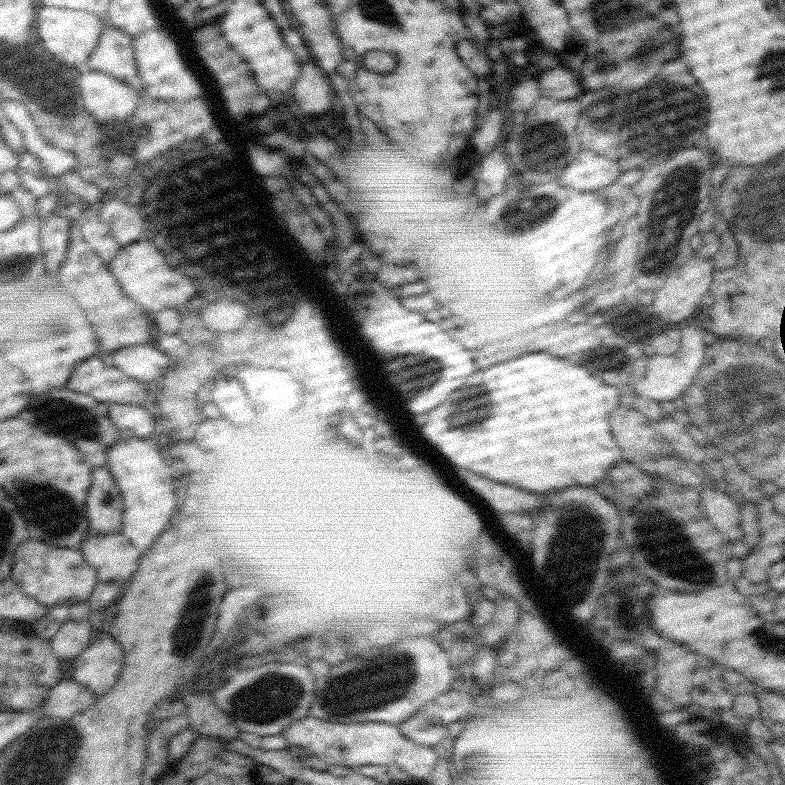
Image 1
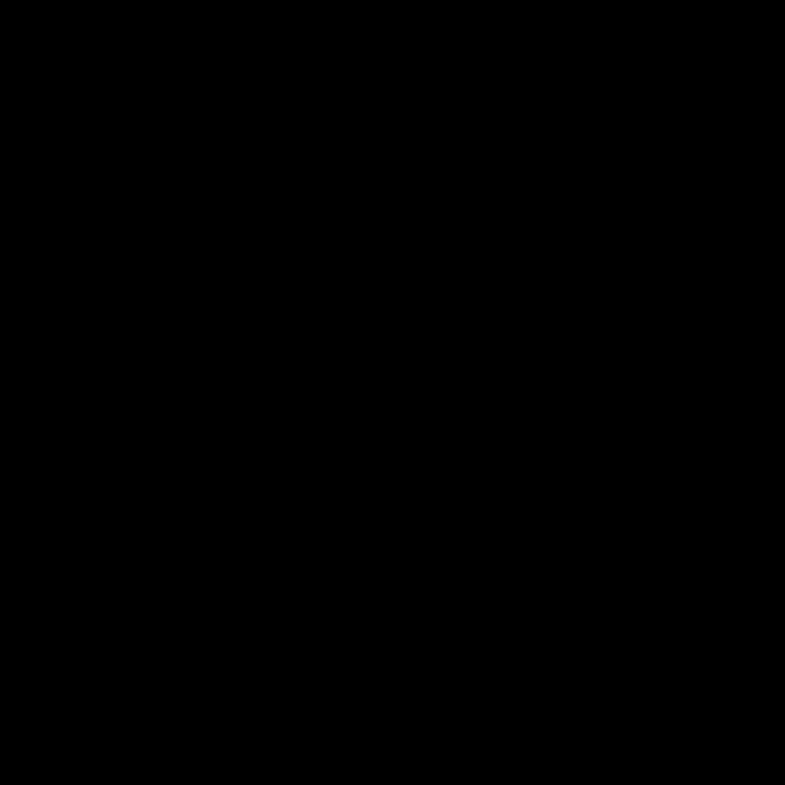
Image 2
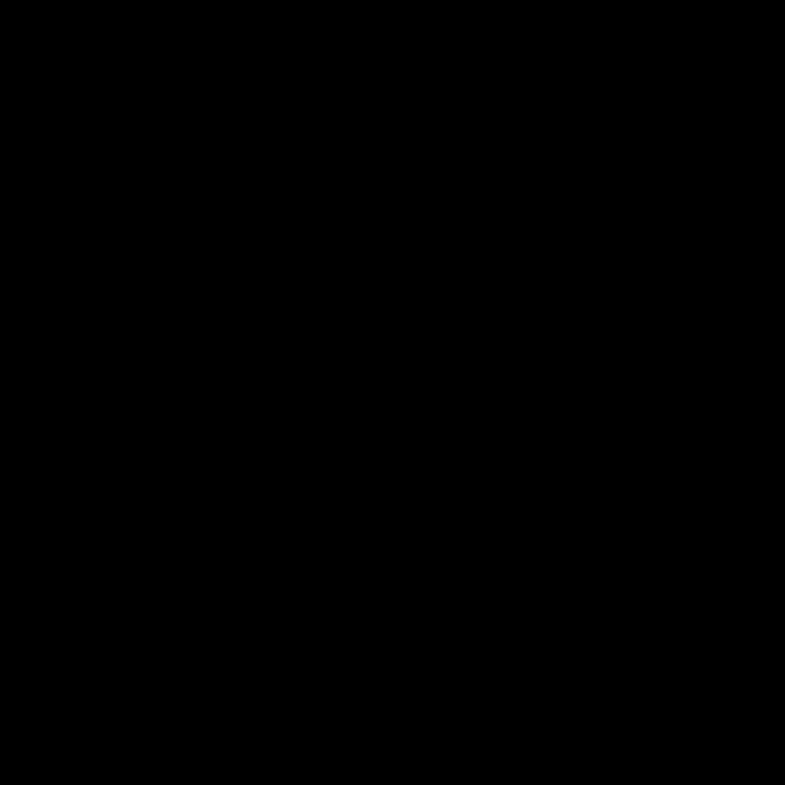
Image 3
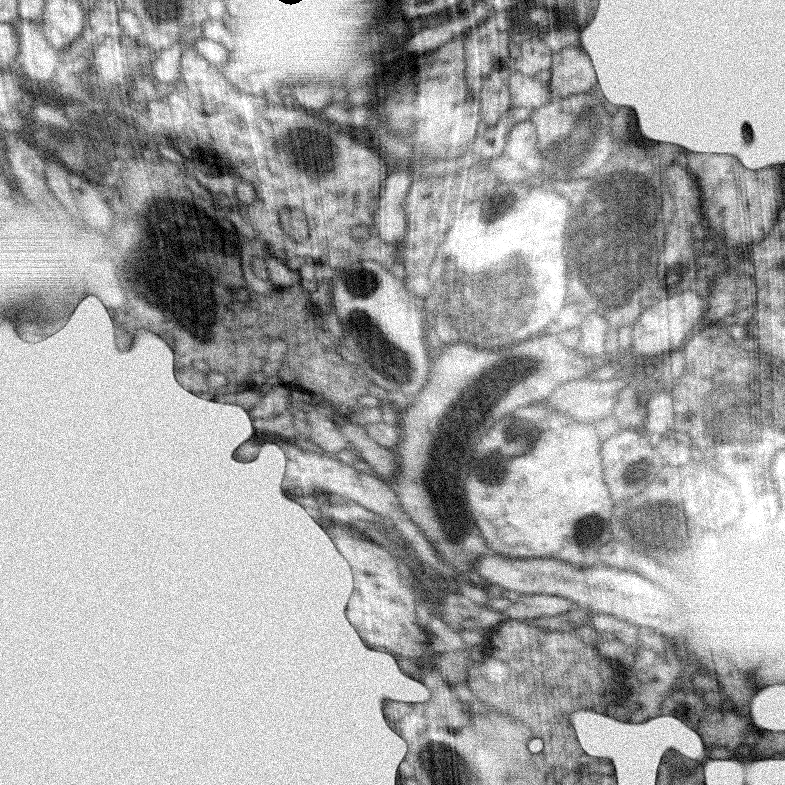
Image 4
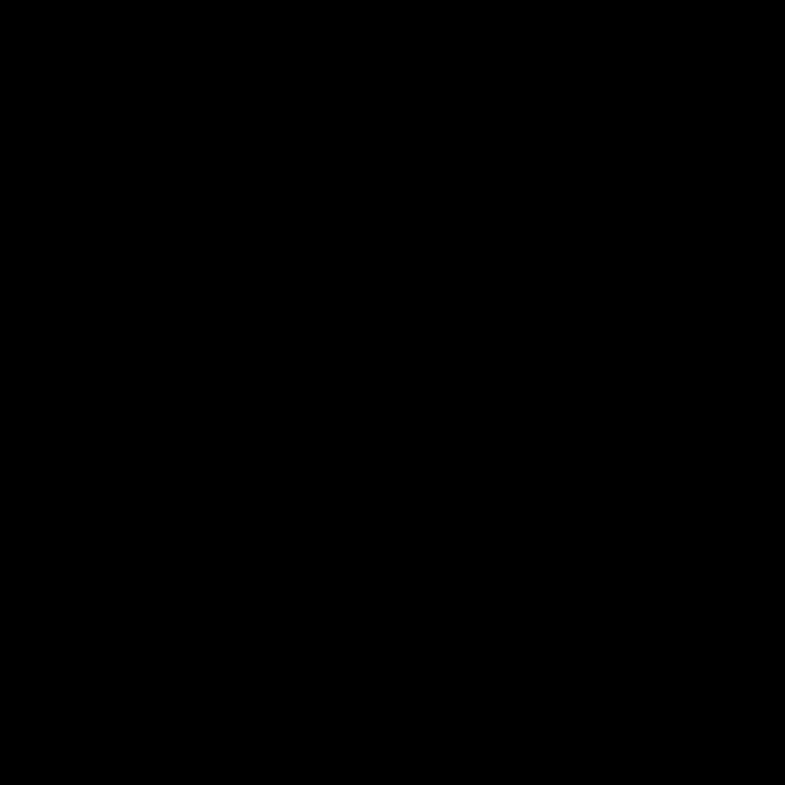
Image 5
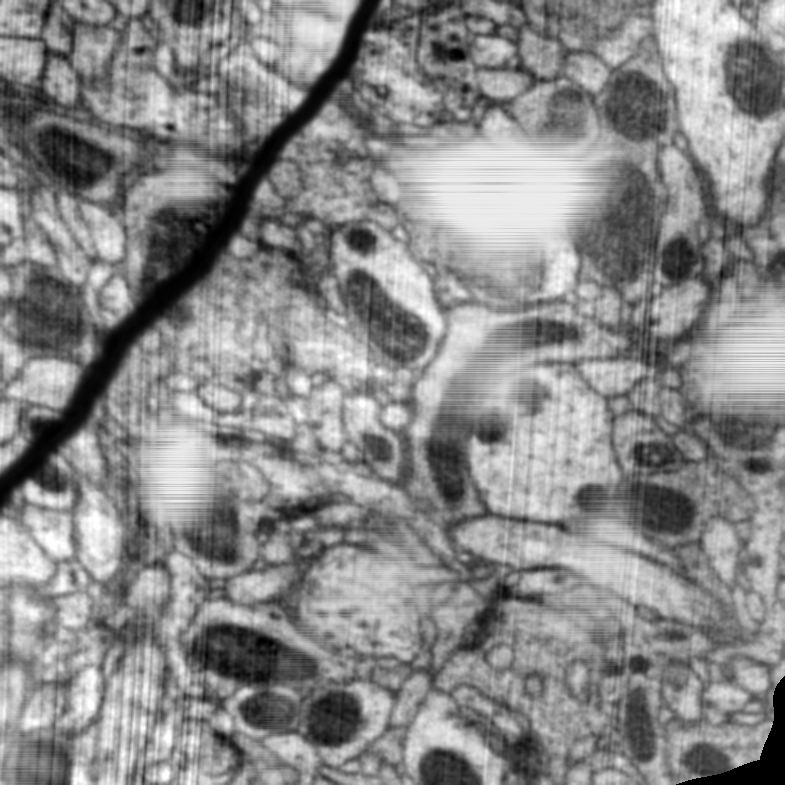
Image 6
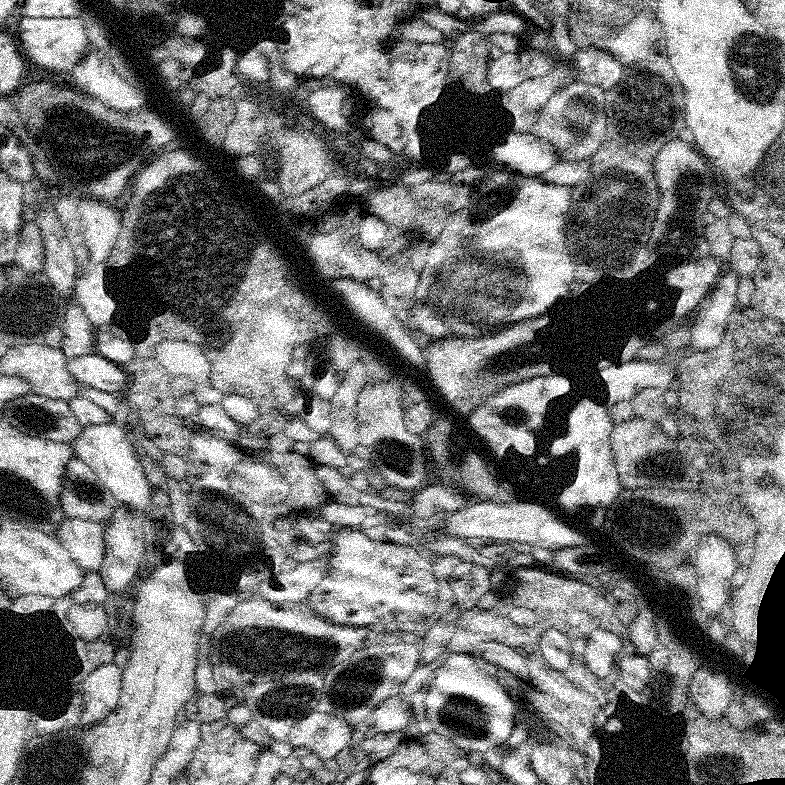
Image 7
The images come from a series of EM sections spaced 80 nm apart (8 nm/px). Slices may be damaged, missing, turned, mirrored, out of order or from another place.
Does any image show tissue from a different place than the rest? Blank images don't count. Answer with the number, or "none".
none

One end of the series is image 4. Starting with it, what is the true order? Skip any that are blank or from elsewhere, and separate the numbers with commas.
4, 6, 7, 1

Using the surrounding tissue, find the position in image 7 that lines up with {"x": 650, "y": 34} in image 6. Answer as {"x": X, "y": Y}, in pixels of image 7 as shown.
{"x": 659, "y": 37}

